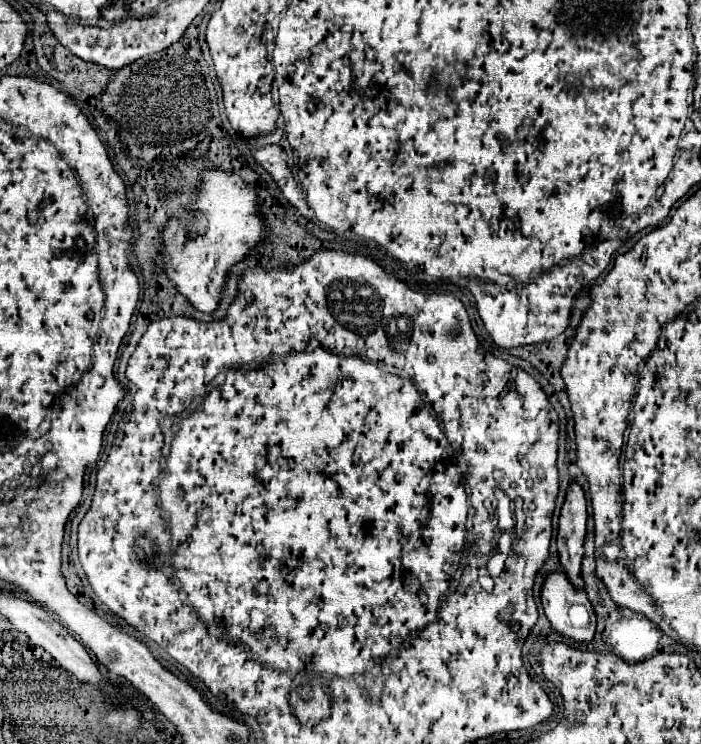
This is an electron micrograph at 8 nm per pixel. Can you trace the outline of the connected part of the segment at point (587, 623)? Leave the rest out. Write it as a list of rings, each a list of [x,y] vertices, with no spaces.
[[[562,568],[546,576],[546,580],[542,584],[540,598],[542,598],[544,614],[548,616],[548,620],[552,622],[556,632],[560,632],[576,642],[592,642],[594,632],[596,632],[596,616],[594,616],[592,604],[584,590],[574,588],[574,584],[570,584],[570,580]]]

